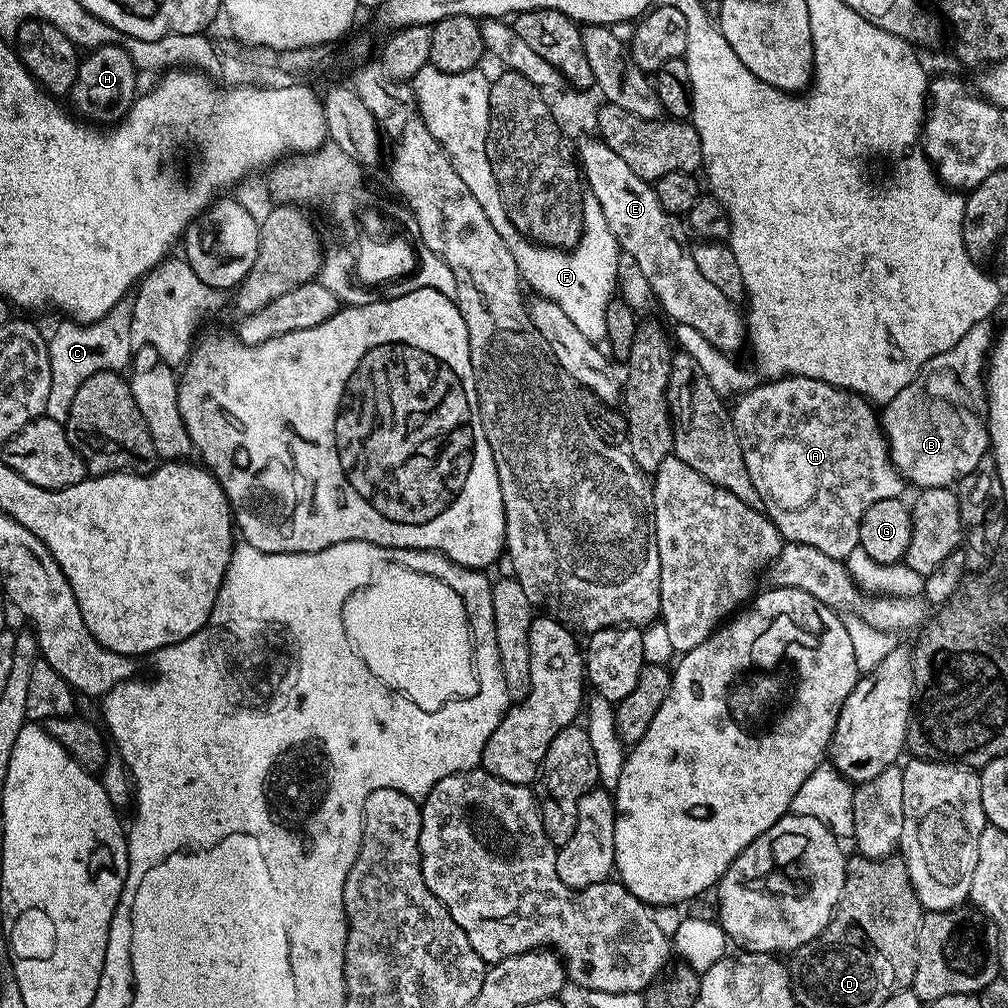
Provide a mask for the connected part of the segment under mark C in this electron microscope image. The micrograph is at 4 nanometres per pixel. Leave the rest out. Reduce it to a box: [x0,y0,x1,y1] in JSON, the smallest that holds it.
[45,298,134,425]

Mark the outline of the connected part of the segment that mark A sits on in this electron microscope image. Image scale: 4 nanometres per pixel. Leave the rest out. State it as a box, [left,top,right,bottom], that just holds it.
[731,375,906,561]

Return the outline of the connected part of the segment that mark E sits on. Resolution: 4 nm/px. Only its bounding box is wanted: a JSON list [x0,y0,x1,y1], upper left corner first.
[578,138,746,354]

